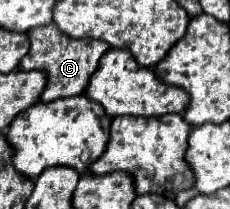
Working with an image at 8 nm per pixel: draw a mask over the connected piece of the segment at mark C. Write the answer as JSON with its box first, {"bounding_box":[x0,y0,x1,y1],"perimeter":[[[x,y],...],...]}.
{"bounding_box":[20,23,110,103],"perimeter":[[[54,23],[28,31],[28,39],[30,39],[30,51],[20,61],[20,69],[22,71],[38,69],[38,71],[48,73],[48,85],[46,85],[46,89],[42,93],[44,103],[54,101],[54,99],[62,99],[62,97],[82,95],[86,91],[86,87],[88,87],[90,75],[98,69],[100,57],[110,49],[110,45],[104,45],[104,41],[72,39],[72,37],[64,35]]]}

